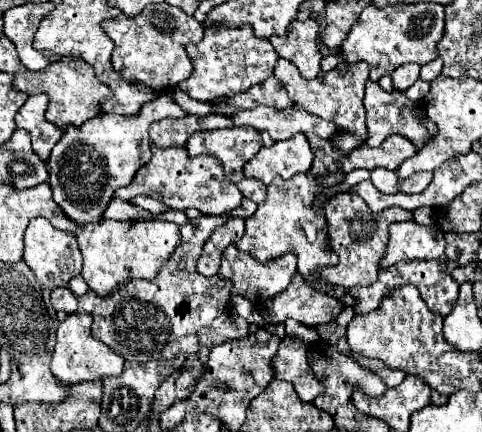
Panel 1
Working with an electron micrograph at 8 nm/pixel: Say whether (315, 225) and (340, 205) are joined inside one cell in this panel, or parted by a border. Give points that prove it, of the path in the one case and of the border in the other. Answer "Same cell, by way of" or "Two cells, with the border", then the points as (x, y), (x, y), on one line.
Two cells, with the border (322, 213), (325, 214), (328, 224), (327, 234), (329, 243), (327, 246), (338, 258)

